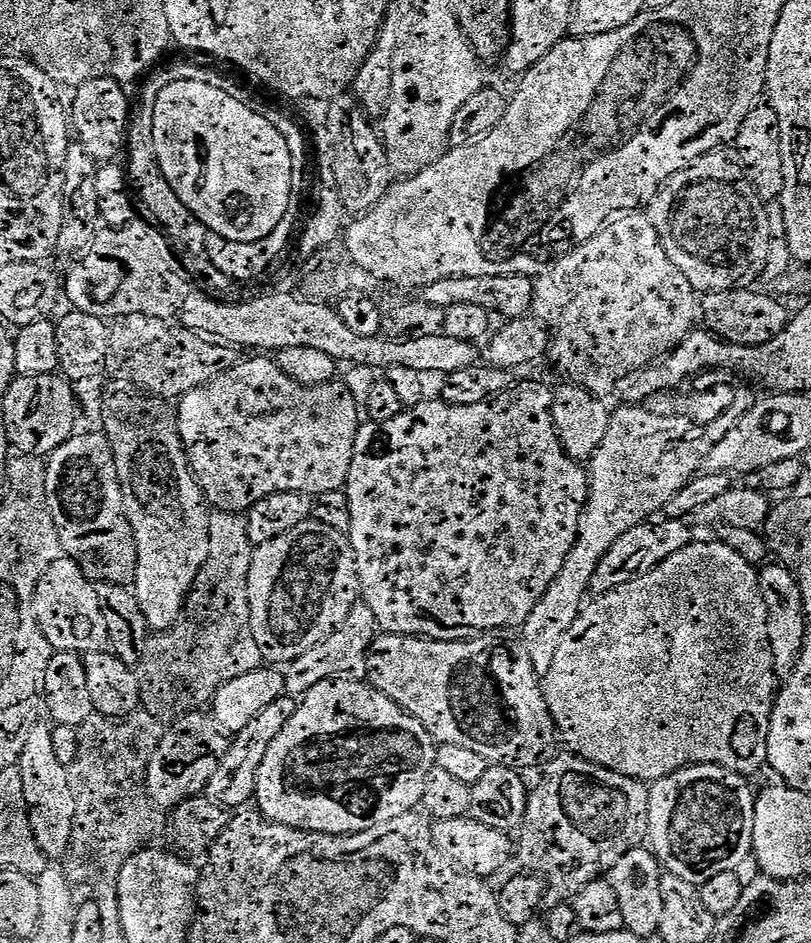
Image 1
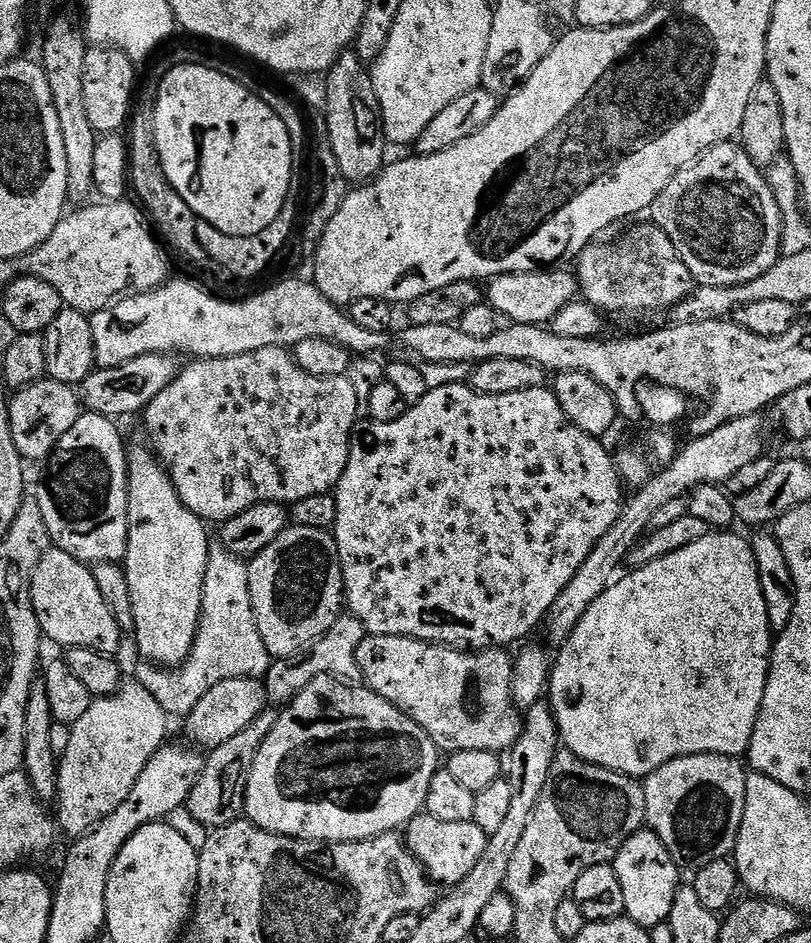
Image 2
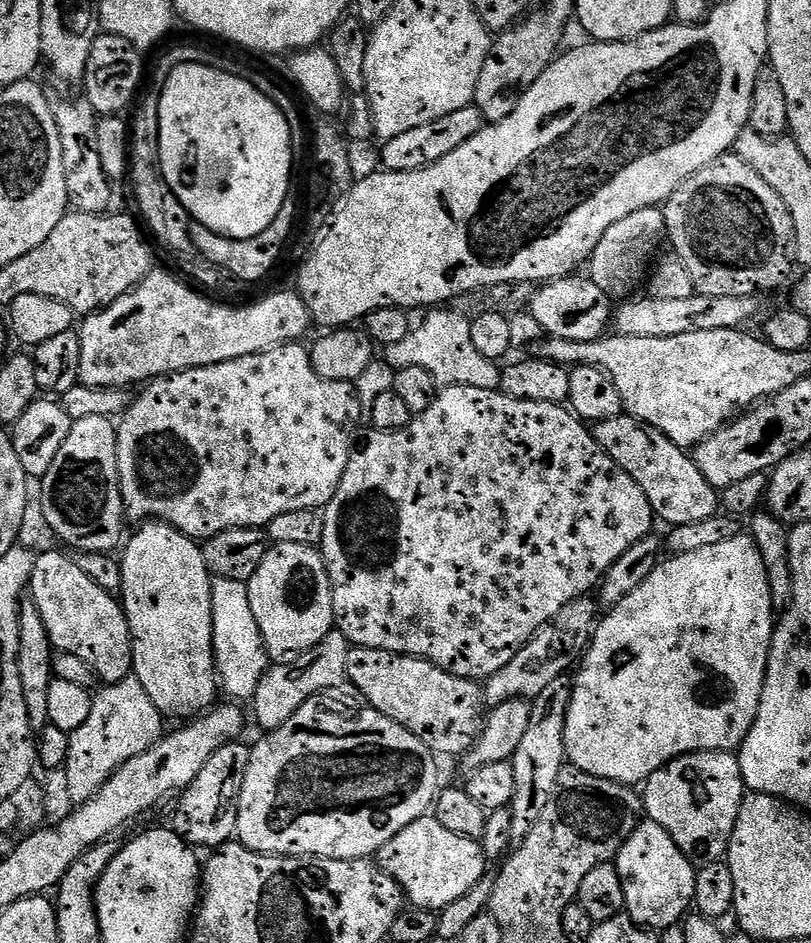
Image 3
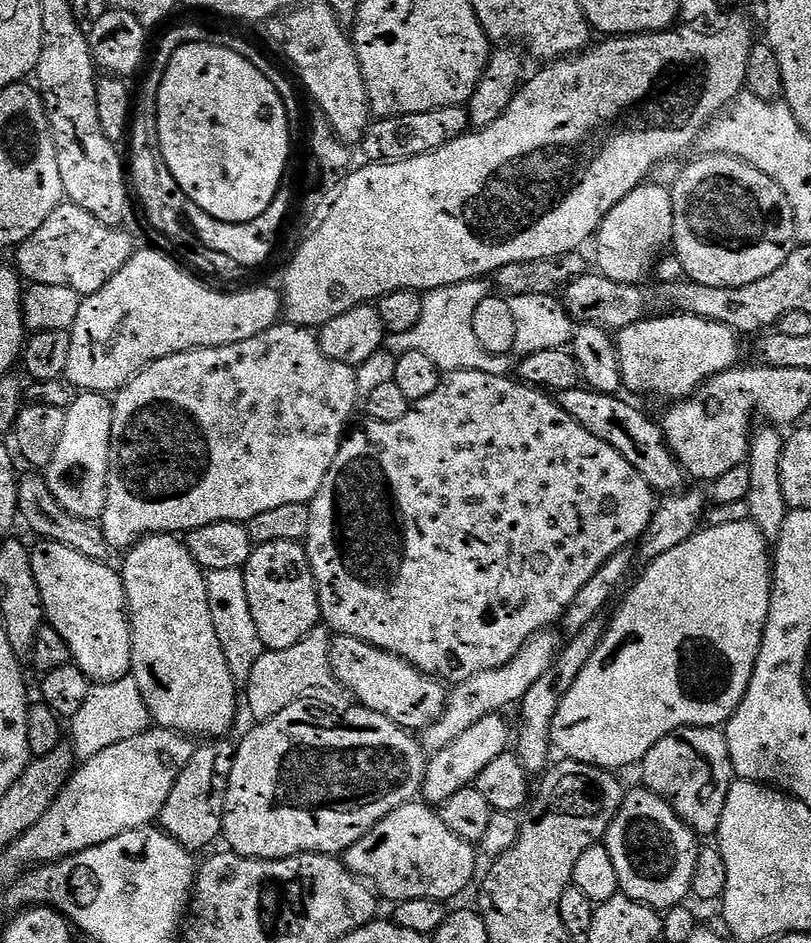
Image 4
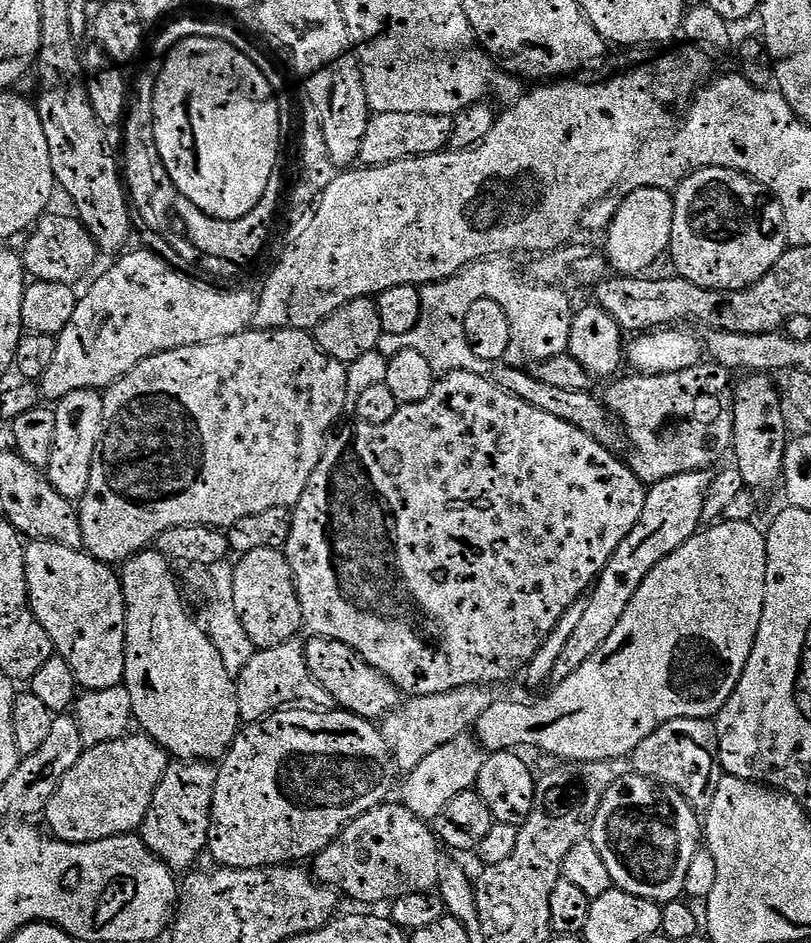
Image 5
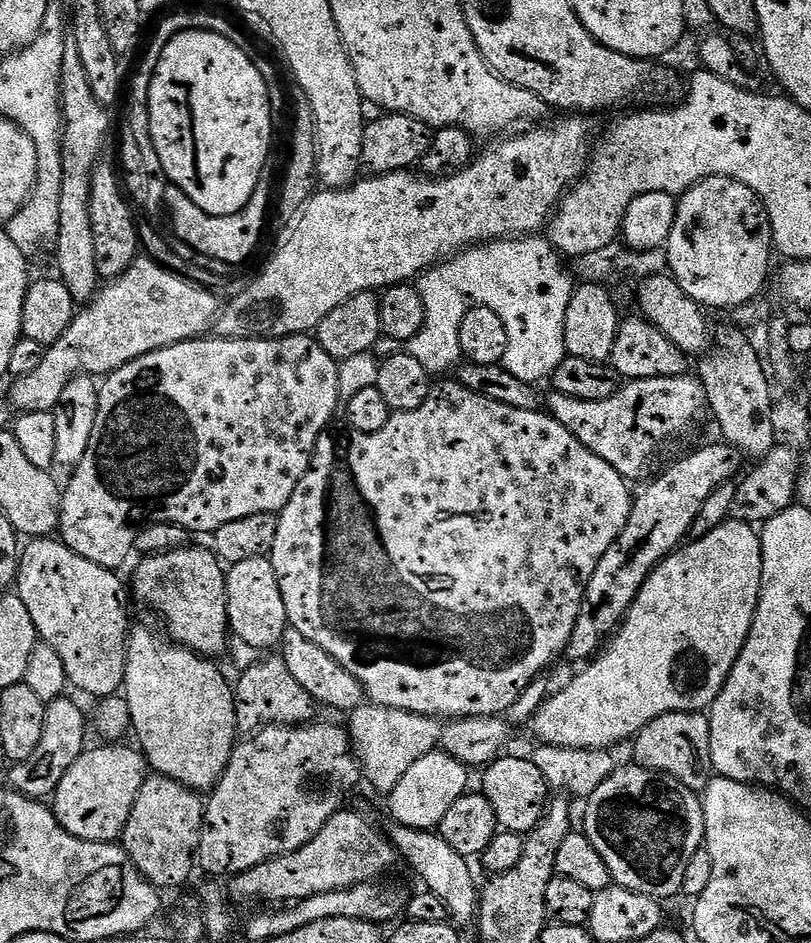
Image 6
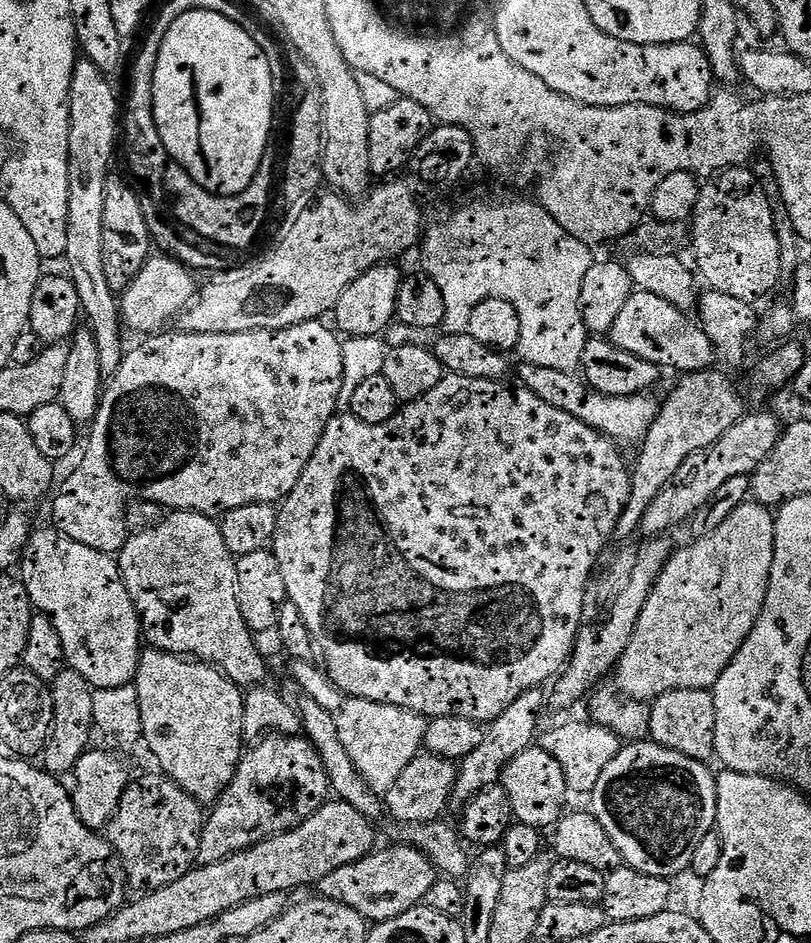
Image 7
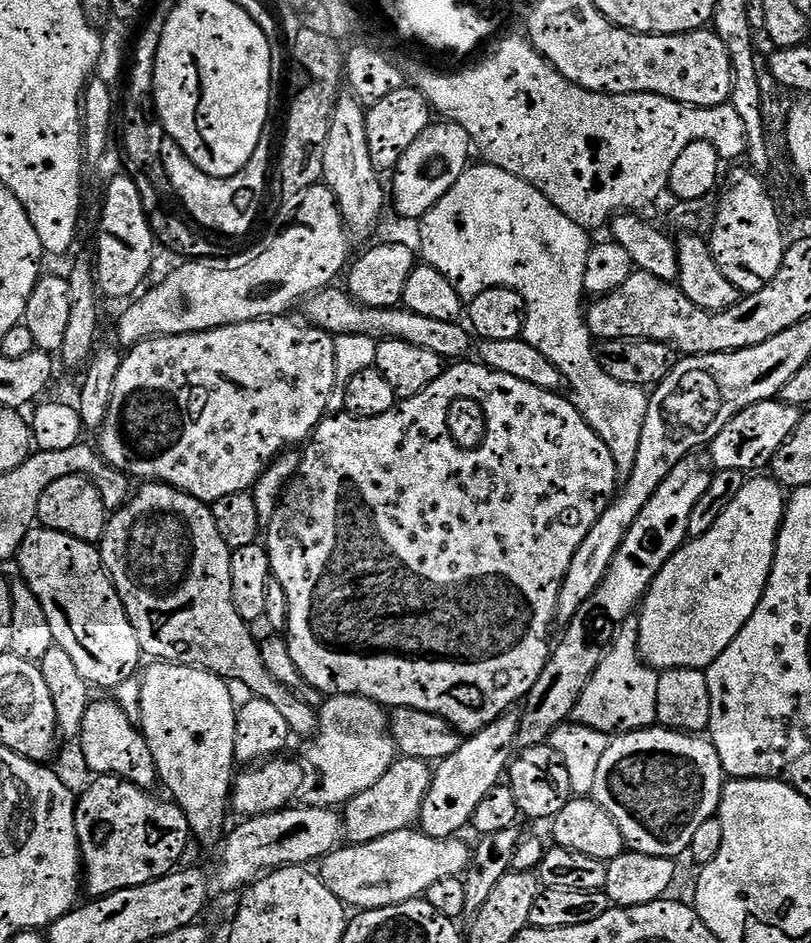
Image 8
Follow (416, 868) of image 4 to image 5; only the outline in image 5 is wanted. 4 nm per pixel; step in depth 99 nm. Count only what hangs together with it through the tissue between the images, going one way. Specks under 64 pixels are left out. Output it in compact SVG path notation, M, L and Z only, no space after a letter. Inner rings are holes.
M385 802L366 814L354 818L311 861L310 868L317 880L349 896L360 904L380 904L403 896L431 893L439 885L446 869L445 849L433 825L416 816L402 802Z

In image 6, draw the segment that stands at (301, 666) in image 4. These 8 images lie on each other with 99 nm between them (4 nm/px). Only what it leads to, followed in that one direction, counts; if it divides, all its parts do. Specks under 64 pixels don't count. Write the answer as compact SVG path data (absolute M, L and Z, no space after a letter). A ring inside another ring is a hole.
M281 655L259 659L240 676L234 688L237 698L236 719L239 727L256 730L266 723L294 726L298 723L309 723L315 719L315 700L293 676Z

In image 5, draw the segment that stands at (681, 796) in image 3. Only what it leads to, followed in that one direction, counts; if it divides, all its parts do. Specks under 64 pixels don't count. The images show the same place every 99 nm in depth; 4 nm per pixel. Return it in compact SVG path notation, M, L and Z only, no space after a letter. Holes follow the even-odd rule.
M678 718L674 722L666 722L661 728L654 730L654 734L646 738L646 742L642 742L634 749L630 763L632 763L631 771L635 775L657 780L659 784L678 790L697 810L707 810L710 802L714 802L714 794L718 794L716 783L726 774L720 765L720 743L712 720Z

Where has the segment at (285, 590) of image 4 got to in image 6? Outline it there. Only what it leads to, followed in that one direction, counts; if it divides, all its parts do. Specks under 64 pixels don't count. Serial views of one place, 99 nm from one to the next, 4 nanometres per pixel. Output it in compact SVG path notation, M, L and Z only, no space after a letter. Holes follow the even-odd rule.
M267 555L246 558L233 563L226 572L228 578L229 625L236 631L235 639L244 641L257 650L271 644L279 645L290 627L290 605L280 588L280 575Z

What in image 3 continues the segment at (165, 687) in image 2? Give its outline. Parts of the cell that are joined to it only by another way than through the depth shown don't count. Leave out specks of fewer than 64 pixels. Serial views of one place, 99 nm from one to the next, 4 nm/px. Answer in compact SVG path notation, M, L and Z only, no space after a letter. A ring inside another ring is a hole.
M220 578L220 586L212 585L210 632L213 637L213 665L217 677L221 685L227 687L231 699L244 702L254 697L259 679L270 665L270 654L261 639L248 598L242 598L242 604L240 600L236 600L234 586L237 582L237 579L232 578L232 586L227 588L227 579Z

